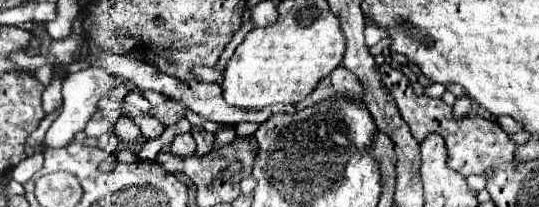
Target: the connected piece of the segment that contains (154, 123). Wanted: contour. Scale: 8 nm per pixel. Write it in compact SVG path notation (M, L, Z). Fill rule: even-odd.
M121 105L121 111L127 113L127 117L141 129L141 133L143 133L147 139L157 139L157 137L163 133L163 125L161 125L153 115L143 115L141 111L133 111L133 109L127 107L127 105ZM139 115L143 115L143 119L141 119Z

